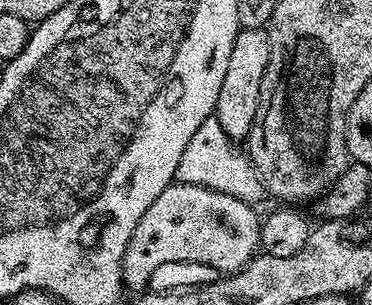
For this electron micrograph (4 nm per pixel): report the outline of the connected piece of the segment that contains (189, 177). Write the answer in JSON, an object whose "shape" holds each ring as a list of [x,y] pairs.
{"shape":[[[209,117],[197,132],[193,132],[193,140],[185,144],[185,152],[181,152],[181,160],[175,173],[178,181],[194,186],[204,186],[213,192],[225,192],[225,196],[233,196],[233,200],[241,200],[259,204],[265,198],[265,191],[257,172],[251,167],[251,160],[242,149],[239,150],[232,138],[224,132],[216,118]]]}

